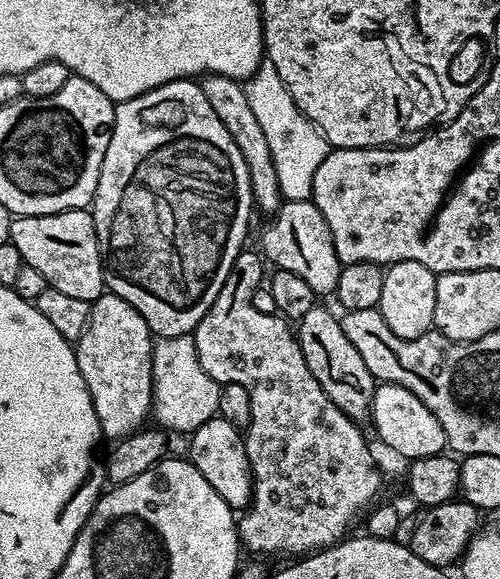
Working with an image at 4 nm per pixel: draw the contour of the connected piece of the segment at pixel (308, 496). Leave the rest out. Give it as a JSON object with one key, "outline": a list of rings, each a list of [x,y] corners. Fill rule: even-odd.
{"outline":[[[242,249],[239,257],[235,257],[235,265],[231,265],[231,273],[227,273],[227,281],[223,281],[223,289],[219,289],[219,297],[215,297],[215,305],[211,305],[211,309],[207,309],[203,321],[199,321],[199,325],[191,334],[195,341],[195,349],[199,353],[199,365],[203,365],[203,369],[217,383],[243,385],[243,389],[247,389],[251,401],[251,417],[244,436],[249,472],[253,474],[253,498],[250,499],[247,510],[242,514],[246,515],[240,516],[237,524],[237,533],[242,548],[246,552],[254,551],[257,554],[254,556],[257,557],[265,557],[261,555],[304,557],[314,551],[322,551],[325,547],[334,547],[336,543],[340,543],[350,534],[349,526],[357,518],[360,520],[366,514],[370,504],[374,502],[372,499],[376,497],[377,490],[381,487],[381,471],[379,468],[373,467],[373,455],[369,452],[369,443],[365,440],[364,433],[357,428],[360,426],[354,420],[349,419],[347,413],[343,413],[343,409],[339,409],[339,405],[335,405],[335,401],[331,401],[331,397],[327,397],[327,393],[323,393],[319,381],[315,381],[311,369],[307,369],[307,361],[303,361],[303,349],[299,345],[294,328],[280,314],[268,315],[267,313],[259,313],[259,309],[255,309],[253,298],[258,287],[262,286],[263,276],[266,274],[266,264],[256,250],[254,250],[255,252],[249,250]]]}

